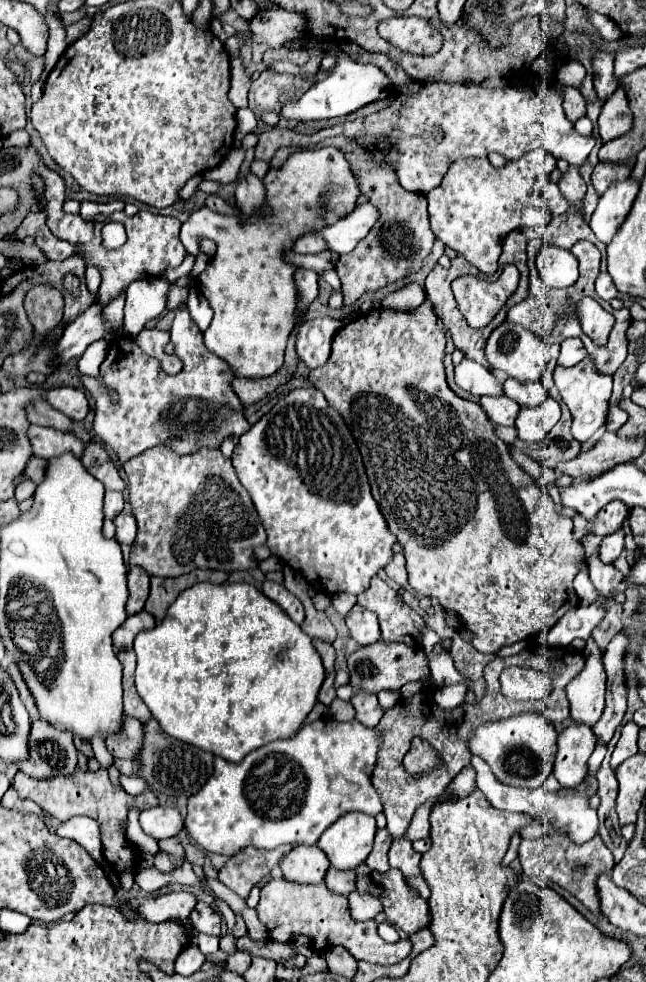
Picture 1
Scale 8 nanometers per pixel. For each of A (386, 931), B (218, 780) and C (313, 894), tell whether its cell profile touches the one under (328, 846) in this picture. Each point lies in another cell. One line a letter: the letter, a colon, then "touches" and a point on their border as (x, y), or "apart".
A: apart
B: touches (339, 817)
C: apart

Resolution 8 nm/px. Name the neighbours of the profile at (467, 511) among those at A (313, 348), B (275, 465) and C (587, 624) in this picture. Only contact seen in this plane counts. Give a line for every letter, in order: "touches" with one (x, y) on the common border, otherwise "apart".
A: touches (330, 350)
B: touches (361, 457)
C: touches (555, 622)

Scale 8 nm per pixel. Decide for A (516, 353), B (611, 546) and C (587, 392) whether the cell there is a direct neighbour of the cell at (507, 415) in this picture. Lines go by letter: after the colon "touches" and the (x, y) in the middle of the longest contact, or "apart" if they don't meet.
A: apart
B: apart
C: apart

